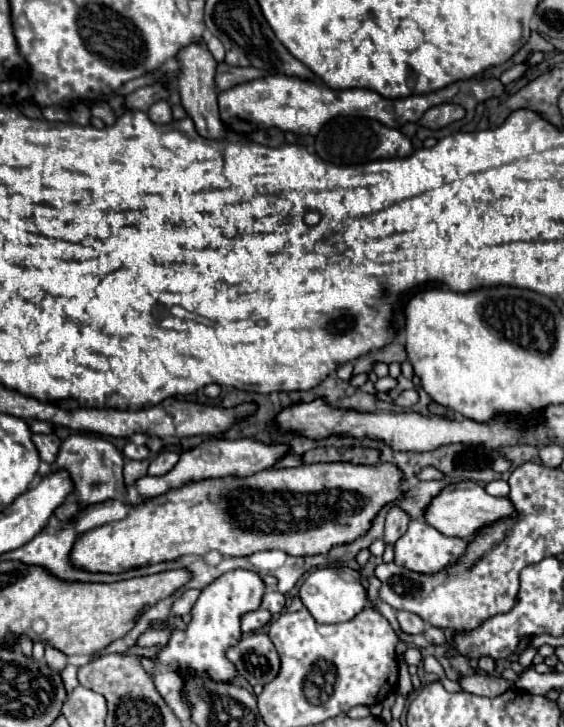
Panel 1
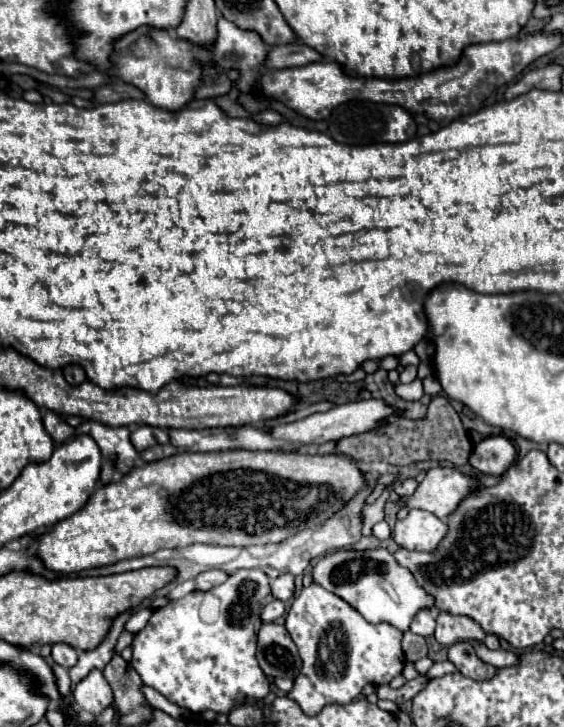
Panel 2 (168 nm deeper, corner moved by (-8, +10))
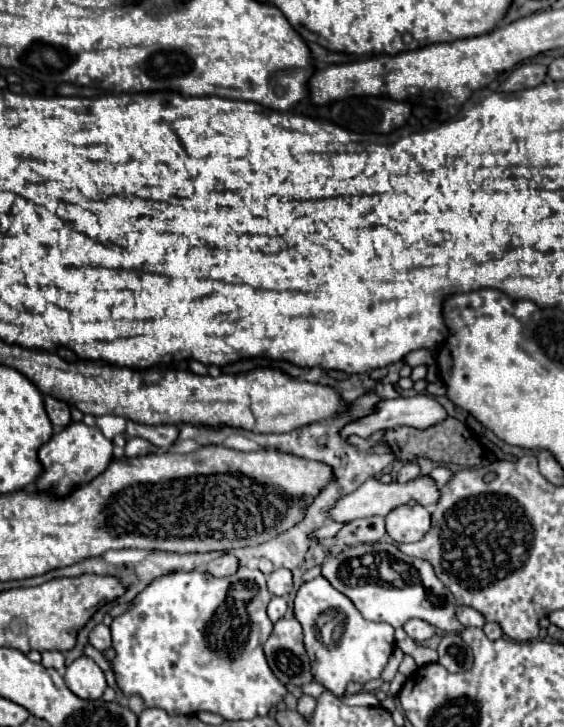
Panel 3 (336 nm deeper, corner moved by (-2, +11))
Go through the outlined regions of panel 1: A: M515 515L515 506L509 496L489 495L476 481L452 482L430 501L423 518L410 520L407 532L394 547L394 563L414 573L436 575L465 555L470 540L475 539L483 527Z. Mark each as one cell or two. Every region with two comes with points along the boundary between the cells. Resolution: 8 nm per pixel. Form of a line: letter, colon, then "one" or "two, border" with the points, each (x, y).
A: two, border (423, 517), (440, 532), (469, 540)

